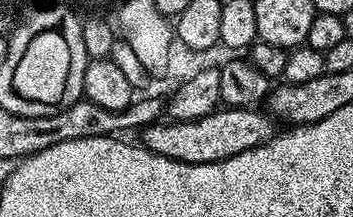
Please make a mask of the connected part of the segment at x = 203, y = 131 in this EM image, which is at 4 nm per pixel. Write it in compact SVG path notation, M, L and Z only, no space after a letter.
M222 107L202 118L190 121L157 121L147 125L141 130L140 143L143 148L154 154L164 155L173 161L199 165L223 161L269 141L276 133L274 124L275 120L267 112L254 107L248 109Z

